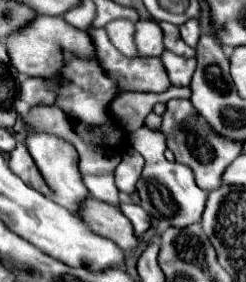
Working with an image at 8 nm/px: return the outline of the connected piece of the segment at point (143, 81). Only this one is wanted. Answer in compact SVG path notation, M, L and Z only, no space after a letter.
M104 28L88 30L92 42L96 44L98 62L104 72L116 79L124 91L163 92L172 84L158 57L128 58L110 44Z

